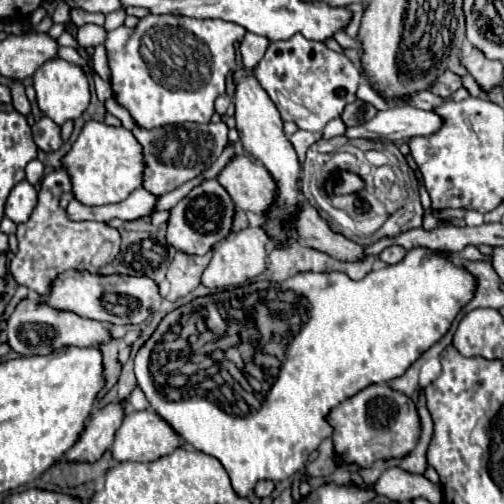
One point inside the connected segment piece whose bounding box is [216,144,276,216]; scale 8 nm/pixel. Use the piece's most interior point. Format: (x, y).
(252, 188)

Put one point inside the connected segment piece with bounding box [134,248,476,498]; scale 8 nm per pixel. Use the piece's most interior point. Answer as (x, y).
(358, 333)

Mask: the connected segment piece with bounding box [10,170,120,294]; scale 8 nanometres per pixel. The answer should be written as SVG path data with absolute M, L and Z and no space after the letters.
M54 170L44 176L38 192L38 204L28 218L28 222L18 224L18 254L10 262L10 274L22 286L28 286L36 294L46 294L52 280L64 270L88 270L98 272L102 266L110 264L120 252L120 234L116 228L98 222L70 222L66 210L60 208L58 200L62 192L70 192L70 178L66 170Z

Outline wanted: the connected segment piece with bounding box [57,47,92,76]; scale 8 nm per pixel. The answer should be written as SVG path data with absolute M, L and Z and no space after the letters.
M59 47L57 57L81 66L85 72L88 72L88 76L92 76L92 72L90 71L87 62L78 54L74 48Z

